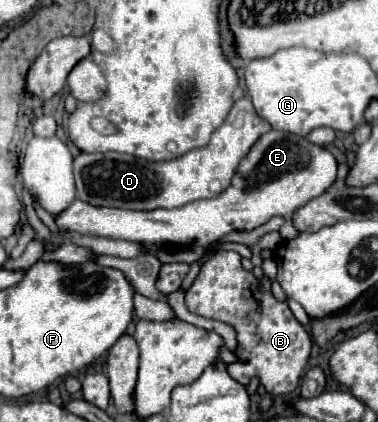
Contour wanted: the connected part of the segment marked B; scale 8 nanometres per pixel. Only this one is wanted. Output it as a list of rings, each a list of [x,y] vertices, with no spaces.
[[[216,251],[212,253],[200,267],[200,273],[196,275],[192,287],[186,291],[186,307],[202,317],[208,319],[218,319],[224,321],[228,325],[232,325],[238,333],[238,363],[228,365],[228,373],[232,373],[232,379],[240,381],[242,385],[248,385],[248,381],[252,377],[258,377],[260,383],[266,387],[266,391],[270,395],[284,395],[284,393],[292,393],[298,387],[298,379],[306,367],[306,361],[310,357],[310,349],[312,349],[312,339],[306,333],[306,329],[296,321],[296,317],[292,315],[292,311],[288,309],[286,303],[280,303],[272,297],[270,293],[270,279],[266,277],[262,283],[258,283],[258,279],[250,273],[242,269],[242,257],[234,251]]]

